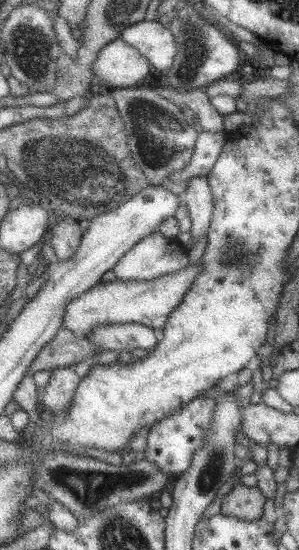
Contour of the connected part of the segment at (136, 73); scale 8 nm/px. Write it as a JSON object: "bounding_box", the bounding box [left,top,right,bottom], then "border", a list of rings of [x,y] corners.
{"bounding_box":[91,38,152,90],"border":[[[117,38],[102,46],[101,50],[96,54],[91,67],[95,82],[99,82],[108,90],[111,87],[125,88],[139,86],[139,82],[149,74],[149,68],[152,66],[144,56],[141,56],[137,52],[137,49]]]}

